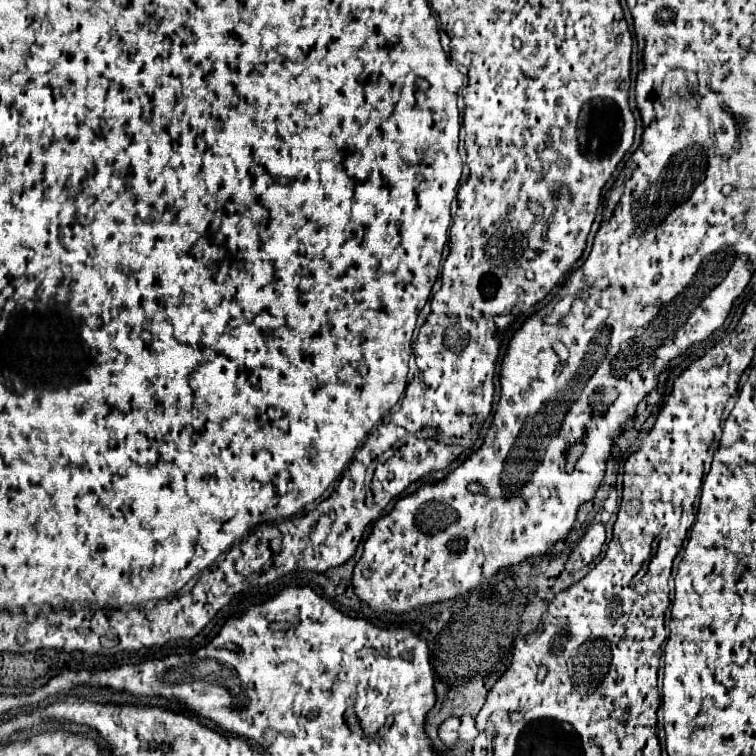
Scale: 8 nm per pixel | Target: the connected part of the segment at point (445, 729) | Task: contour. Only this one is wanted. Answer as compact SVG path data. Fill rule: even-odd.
M447 718L447 720L441 724L441 728L439 728L439 738L441 738L441 742L445 742L447 748L453 748L453 746L457 744L457 740L459 740L457 728L459 728L459 720L457 720L457 718Z

